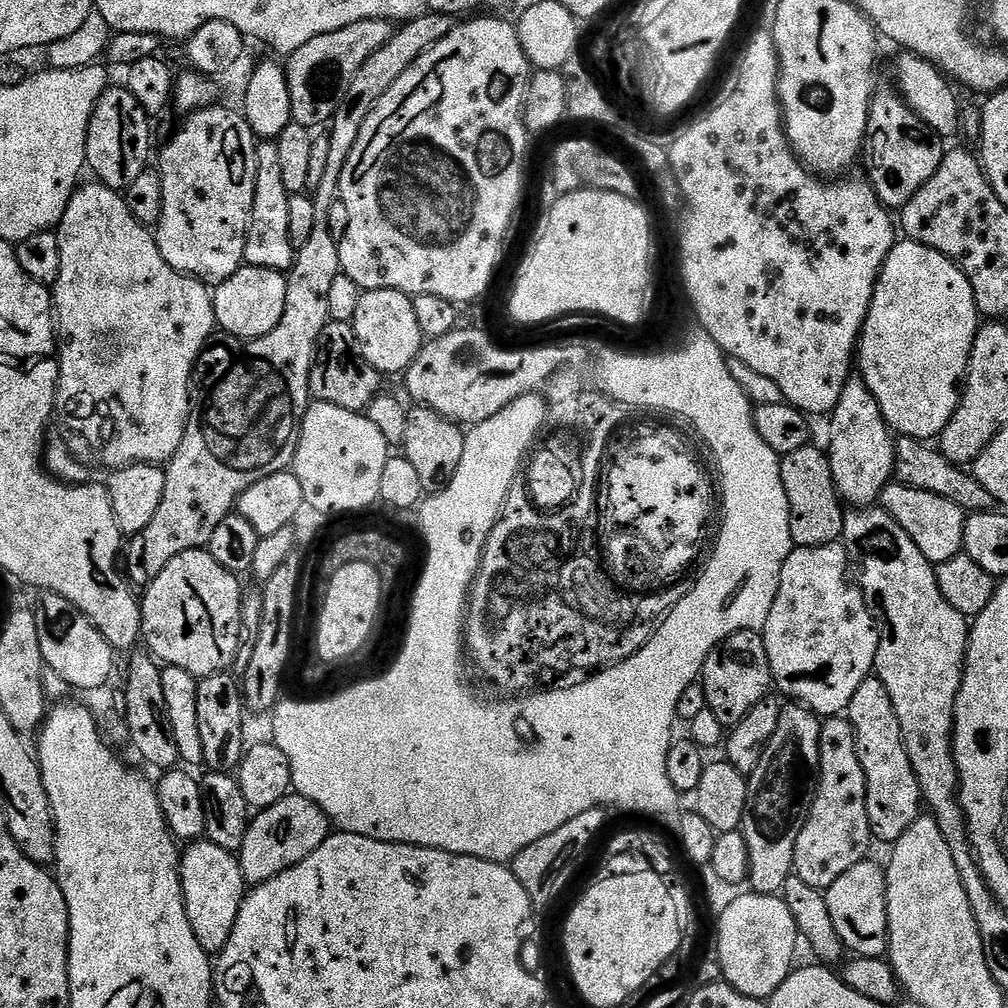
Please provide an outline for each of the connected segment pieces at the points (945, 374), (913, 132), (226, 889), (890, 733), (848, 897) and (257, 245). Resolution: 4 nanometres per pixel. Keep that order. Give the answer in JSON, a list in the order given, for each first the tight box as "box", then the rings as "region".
[{"box":[858,238,982,442],"region":[[[904,238],[893,244],[880,268],[872,305],[858,341],[858,376],[874,394],[884,420],[893,433],[915,440],[932,442],[944,431],[960,405],[962,381],[974,338],[980,331],[982,317],[976,309],[974,290],[962,270],[946,254],[930,250]]]},{"box":[863,87,946,208],"region":[[[877,87],[873,91],[863,151],[872,167],[866,173],[866,179],[885,208],[905,208],[910,198],[914,198],[914,194],[918,194],[918,190],[922,190],[922,186],[934,178],[934,170],[942,166],[946,151],[944,144],[945,141],[937,136],[934,129],[922,122],[918,114],[914,114],[912,107],[895,87]]]},{"box":[180,838,246,954],"region":[[[201,838],[183,849],[180,877],[186,902],[186,918],[190,918],[190,926],[194,926],[194,938],[202,942],[202,950],[209,954],[220,953],[226,942],[230,942],[240,903],[246,895],[239,859],[233,853],[222,850],[222,846],[213,844],[207,838]]]},{"box":[846,674,922,846],"region":[[[875,674],[866,677],[862,686],[858,686],[858,690],[854,690],[854,698],[850,698],[846,718],[852,724],[858,746],[858,762],[862,762],[862,770],[866,778],[866,814],[870,822],[870,830],[879,843],[881,840],[886,846],[892,846],[921,816],[922,797],[918,778],[910,766],[910,758],[906,754],[906,746],[902,742],[902,726],[898,726],[898,714],[894,714],[894,702],[890,702],[890,694],[886,690],[886,686],[882,686],[882,682]]]},{"box":[826,858,888,957],"region":[[[869,858],[850,866],[838,882],[826,889],[830,918],[845,949],[856,956],[883,957],[888,951],[887,878],[885,869]]]},{"box":[244,140,297,273],"region":[[[260,140],[256,146],[256,177],[254,178],[254,206],[246,234],[244,264],[250,268],[272,268],[287,273],[296,261],[297,248],[290,242],[289,193],[282,183],[282,165],[275,140]]]}]

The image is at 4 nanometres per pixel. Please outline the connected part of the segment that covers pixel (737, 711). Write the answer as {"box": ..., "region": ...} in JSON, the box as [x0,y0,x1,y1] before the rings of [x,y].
{"box":[702,632,773,726],"region":[[[739,632],[730,634],[706,658],[702,673],[702,683],[706,690],[708,708],[718,717],[718,722],[731,726],[742,722],[758,702],[769,695],[773,687],[770,658],[766,658],[764,637],[759,632]]]}

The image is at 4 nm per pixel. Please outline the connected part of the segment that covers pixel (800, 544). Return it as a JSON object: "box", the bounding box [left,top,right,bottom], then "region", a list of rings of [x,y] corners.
{"box":[780,446,845,548],"region":[[[809,446],[786,454],[780,462],[782,486],[786,486],[786,502],[790,506],[790,534],[797,548],[817,548],[837,543],[844,535],[845,505],[836,490],[828,453]]]}

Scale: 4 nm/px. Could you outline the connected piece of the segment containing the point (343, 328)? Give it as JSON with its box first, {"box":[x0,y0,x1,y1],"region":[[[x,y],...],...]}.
{"box":[308,320,382,413],"region":[[[333,320],[322,330],[316,343],[316,363],[312,366],[308,390],[313,401],[342,406],[342,410],[363,413],[370,402],[381,395],[382,373],[374,370],[358,346],[358,338],[351,324]]]}

